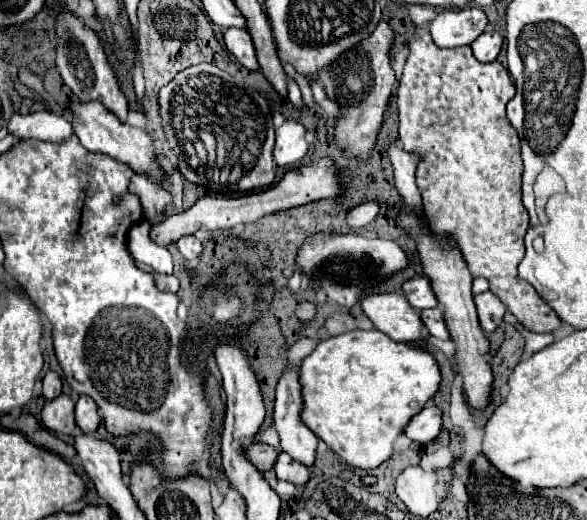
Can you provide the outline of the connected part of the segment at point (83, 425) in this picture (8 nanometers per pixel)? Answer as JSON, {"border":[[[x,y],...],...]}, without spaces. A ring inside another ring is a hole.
{"border":[[[81,396],[75,404],[75,420],[77,426],[89,434],[99,428],[99,414],[97,414],[97,404],[89,396]]]}

